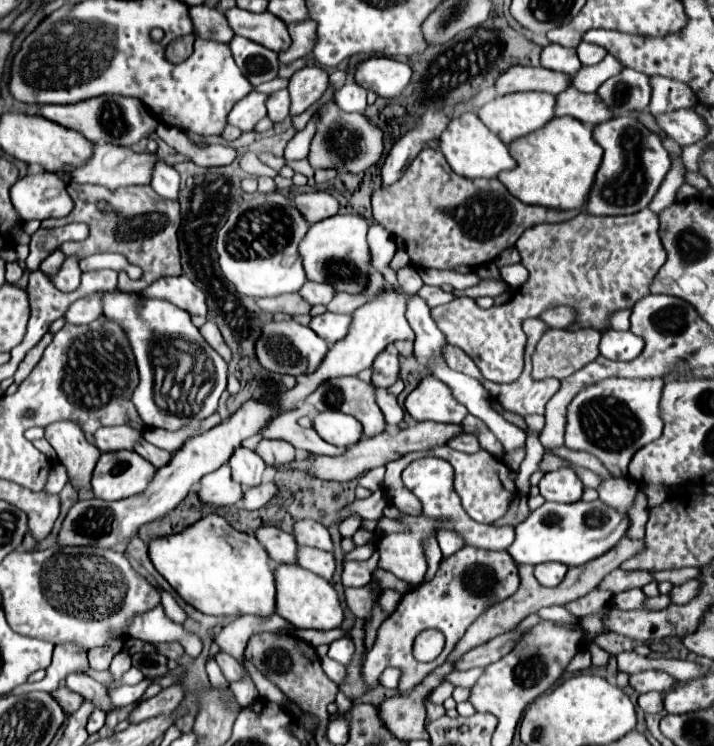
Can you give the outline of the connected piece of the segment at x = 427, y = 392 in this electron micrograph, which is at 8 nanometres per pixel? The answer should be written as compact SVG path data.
M428 375L420 385L406 397L406 411L416 421L436 421L436 423L460 423L468 409L458 403L446 383Z

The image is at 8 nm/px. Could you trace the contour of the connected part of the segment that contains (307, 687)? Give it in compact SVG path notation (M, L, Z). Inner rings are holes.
M260 633L250 637L246 647L246 657L268 681L278 685L282 693L290 697L302 711L316 715L320 721L326 721L328 717L326 707L328 703L334 701L338 685L326 677L320 665L320 657L316 655L316 649L310 643L294 639L292 635L286 633Z

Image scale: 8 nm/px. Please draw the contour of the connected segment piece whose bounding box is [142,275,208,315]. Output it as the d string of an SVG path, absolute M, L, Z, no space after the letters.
M162 277L150 285L150 289L142 291L146 297L158 297L158 299L168 299L176 307L188 311L190 315L206 315L206 297L204 293L186 277Z

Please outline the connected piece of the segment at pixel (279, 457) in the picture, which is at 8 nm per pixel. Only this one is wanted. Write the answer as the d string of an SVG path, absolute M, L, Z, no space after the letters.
M262 439L256 447L256 453L270 465L286 465L290 461L294 461L294 447L290 443L282 443L282 441L270 441L270 439Z

